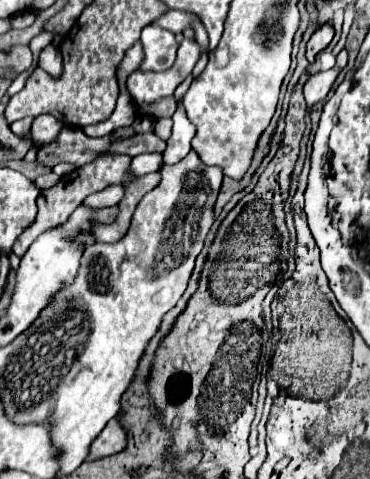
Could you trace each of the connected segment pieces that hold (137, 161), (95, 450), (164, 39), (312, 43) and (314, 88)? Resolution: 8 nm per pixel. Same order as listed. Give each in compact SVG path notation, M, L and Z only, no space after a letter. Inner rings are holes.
M143 153L133 157L133 175L145 175L151 171L159 171L163 165L163 155L161 153Z
M111 419L109 425L99 433L99 437L91 443L89 455L85 461L95 461L119 453L125 447L125 431L121 429L117 419Z
M150 24L141 31L140 40L145 57L137 71L167 71L174 65L178 44L172 32Z
M325 23L321 27L317 27L317 31L311 35L311 39L307 41L307 59L309 63L313 63L315 55L325 49L333 39L333 25L331 23Z
M343 49L339 55L337 55L337 63L333 69L329 71L321 71L321 73L315 73L309 77L309 81L305 83L303 87L303 93L305 93L305 101L307 101L307 107L313 107L315 103L323 101L331 89L331 85L335 83L339 71L347 65L347 51Z

